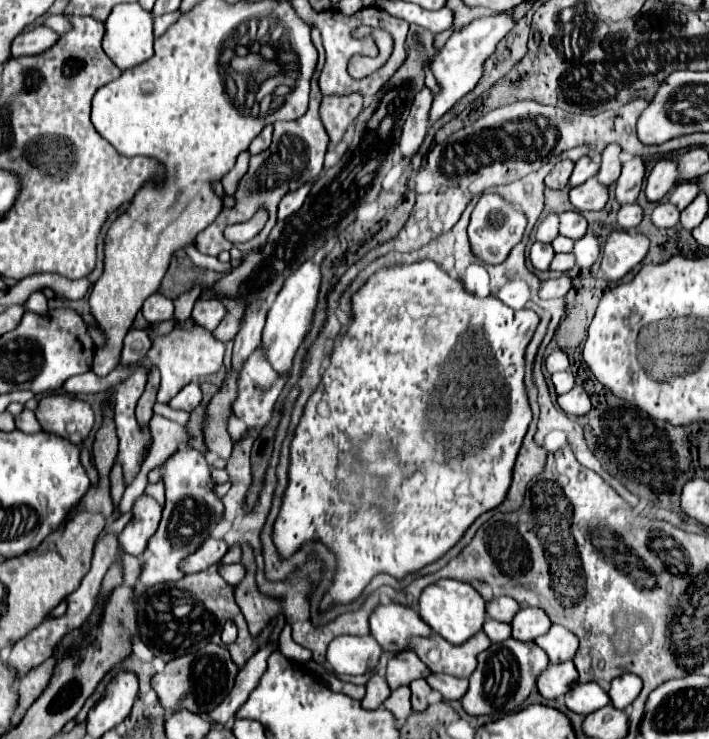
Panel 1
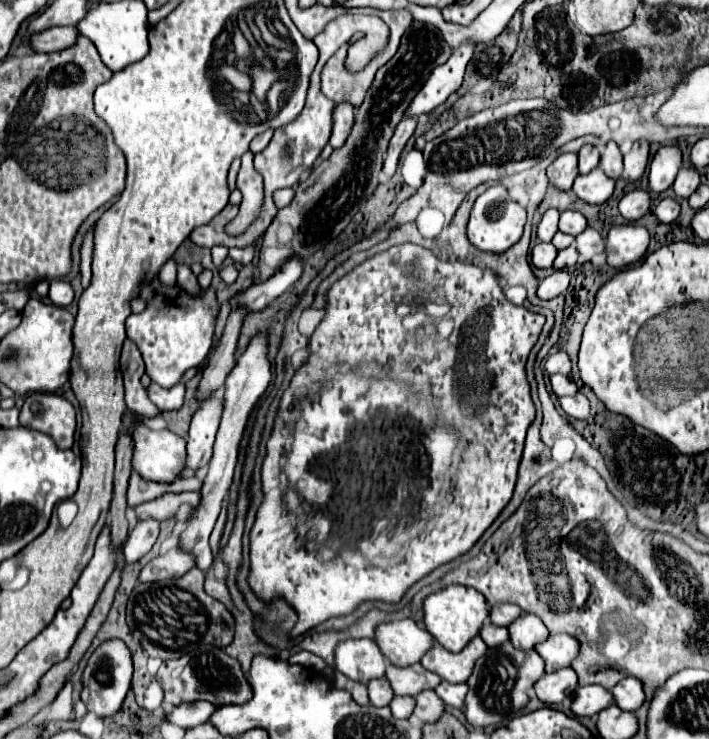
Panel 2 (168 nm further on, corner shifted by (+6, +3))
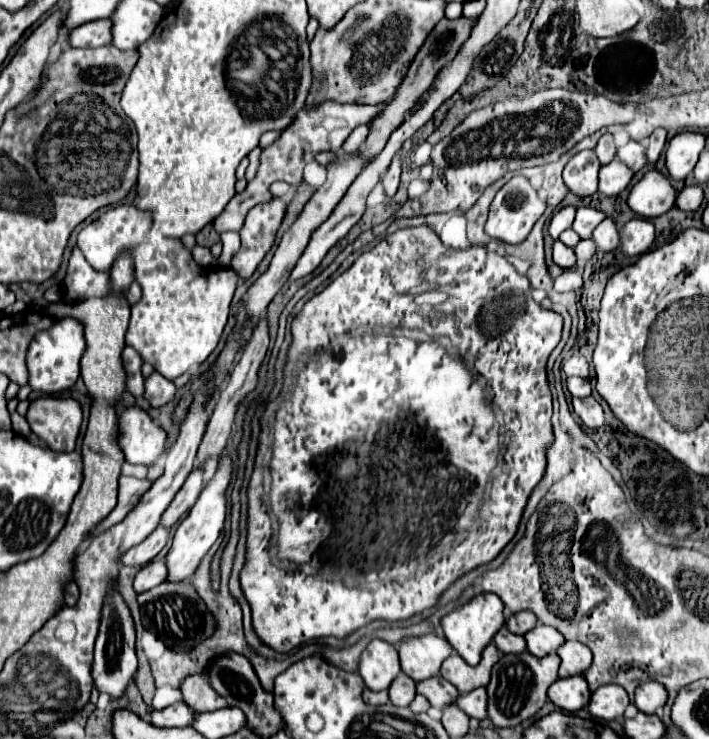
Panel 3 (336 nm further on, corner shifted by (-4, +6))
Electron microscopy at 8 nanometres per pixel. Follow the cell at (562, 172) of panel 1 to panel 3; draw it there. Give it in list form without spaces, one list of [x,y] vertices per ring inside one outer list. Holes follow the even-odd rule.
[[[580,151],[564,167],[564,183],[572,193],[580,197],[594,195],[598,191],[598,169],[600,161],[596,151]]]

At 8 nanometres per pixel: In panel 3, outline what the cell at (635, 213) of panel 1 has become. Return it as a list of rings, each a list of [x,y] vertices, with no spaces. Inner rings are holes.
[[[650,169],[630,189],[628,205],[636,215],[644,219],[652,219],[670,211],[676,203],[676,195],[678,193],[666,175],[662,175],[656,169]]]

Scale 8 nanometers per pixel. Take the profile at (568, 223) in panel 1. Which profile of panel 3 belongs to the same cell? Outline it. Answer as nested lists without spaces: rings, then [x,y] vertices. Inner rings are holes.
[[[580,207],[576,211],[576,219],[574,219],[574,225],[572,229],[580,235],[580,239],[588,239],[592,237],[592,231],[598,227],[598,223],[606,219],[606,215],[598,209],[590,209],[590,207]]]

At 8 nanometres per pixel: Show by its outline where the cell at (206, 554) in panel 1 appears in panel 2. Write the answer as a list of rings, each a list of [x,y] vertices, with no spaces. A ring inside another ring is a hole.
[[[182,548],[168,550],[166,554],[156,556],[150,560],[142,572],[140,572],[140,582],[160,582],[160,580],[172,580],[184,576],[188,570],[196,568],[196,558],[192,552],[186,552]]]

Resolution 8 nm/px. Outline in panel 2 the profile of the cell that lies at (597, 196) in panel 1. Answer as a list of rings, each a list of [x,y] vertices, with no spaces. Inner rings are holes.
[[[594,168],[590,174],[574,180],[572,192],[586,204],[604,204],[614,192],[614,180],[604,176],[600,168]]]

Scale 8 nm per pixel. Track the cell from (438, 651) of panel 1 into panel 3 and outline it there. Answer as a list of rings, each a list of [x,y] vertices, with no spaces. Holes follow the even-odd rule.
[[[490,643],[484,653],[482,653],[482,661],[476,667],[470,667],[466,661],[462,661],[462,657],[458,657],[458,653],[452,653],[440,669],[440,675],[444,679],[448,679],[460,693],[470,693],[472,689],[478,687],[486,687],[490,681],[490,669],[492,665],[498,661],[498,649],[494,643]]]

